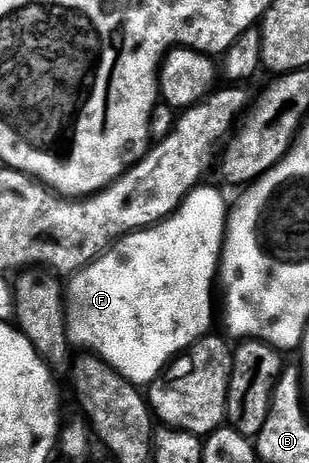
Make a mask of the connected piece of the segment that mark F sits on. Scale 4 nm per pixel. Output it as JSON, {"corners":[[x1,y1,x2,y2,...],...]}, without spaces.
{"corners":[[206,184,197,185,168,218,145,229,134,230,125,237,118,239,101,257,94,259,89,266,85,266,74,273,71,278,73,283,68,283,65,292,65,315,67,316,70,343,74,347,81,346,77,348,82,351,98,354,107,365,115,368,115,372,119,372,119,376,123,376,136,387,145,388,152,384,160,374,165,372,166,366,174,358,184,354,190,346,194,346,198,340,206,337,212,331,209,329,213,326,213,298,215,302,215,287,219,282,221,268,221,249,225,243,225,225,229,219,230,209,230,203,228,201,225,203,224,196,215,187,206,186]]}

